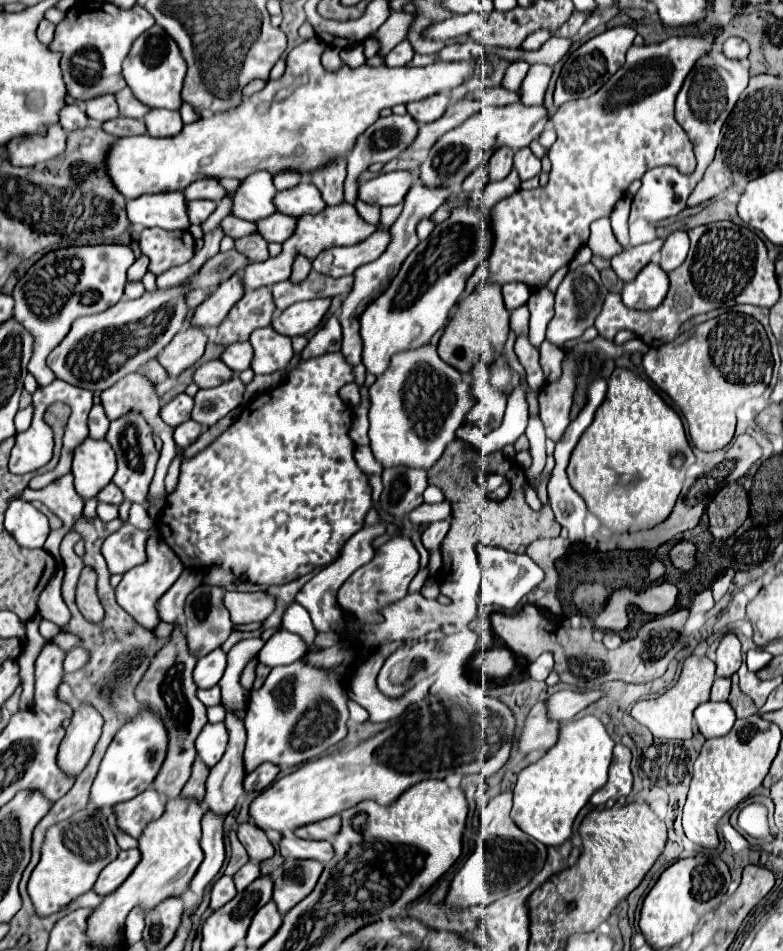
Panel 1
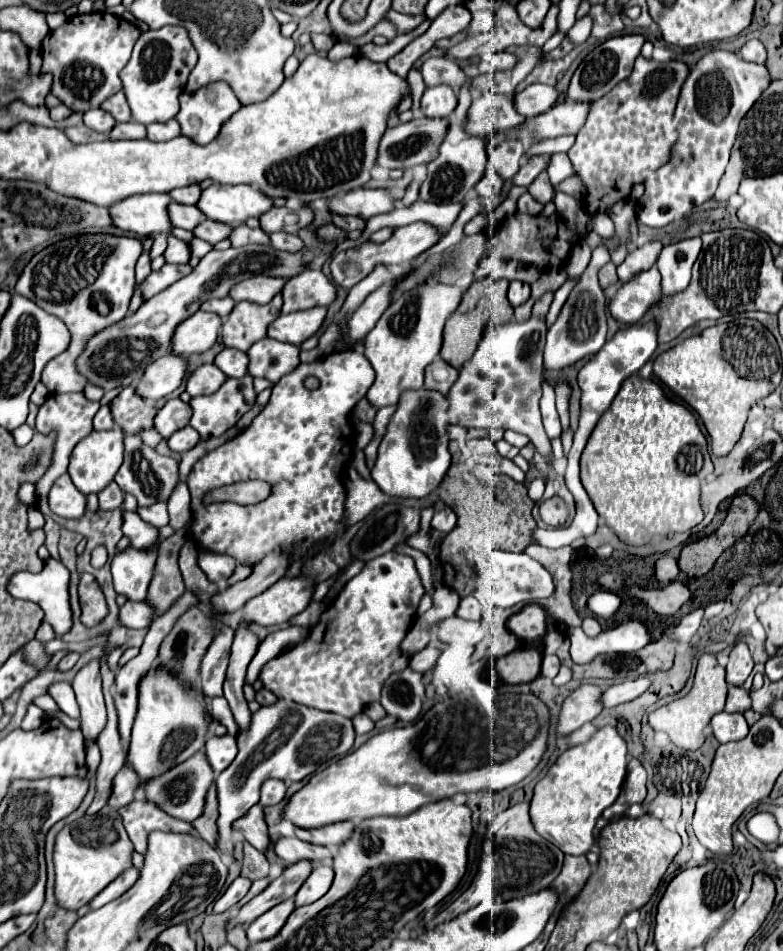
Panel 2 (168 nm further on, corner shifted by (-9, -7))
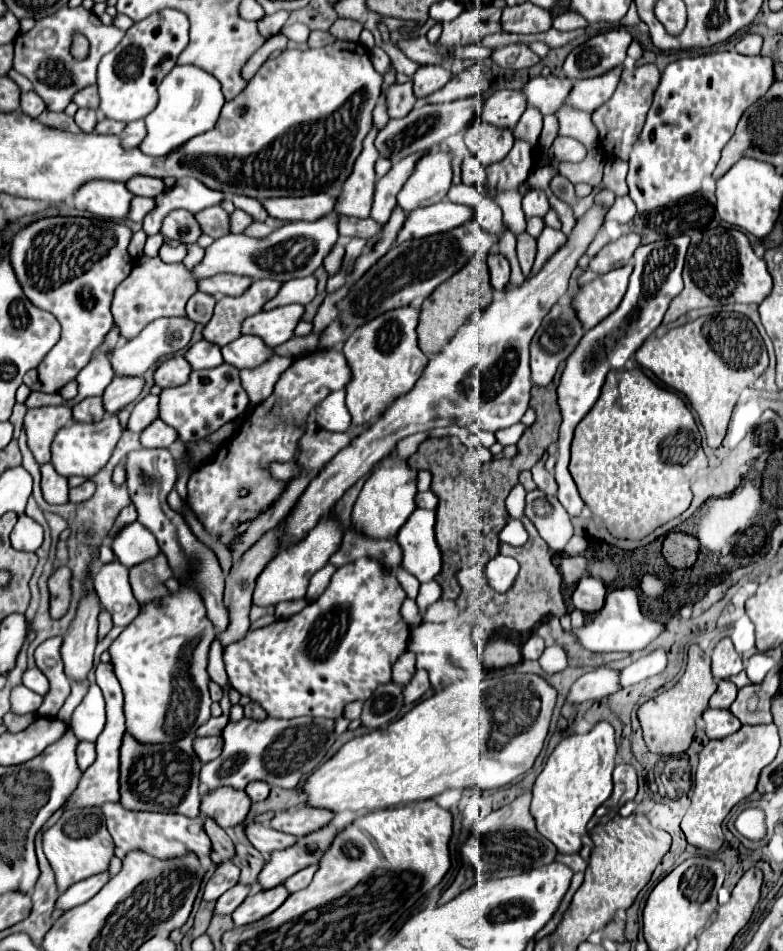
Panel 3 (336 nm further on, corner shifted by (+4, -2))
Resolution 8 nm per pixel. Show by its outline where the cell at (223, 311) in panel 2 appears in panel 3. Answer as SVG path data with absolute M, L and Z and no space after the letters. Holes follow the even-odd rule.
M196 292L190 302L186 304L186 312L188 312L188 318L192 322L198 322L198 324L208 324L210 318L212 318L212 312L214 312L214 304L216 300L208 294L202 294L202 292Z

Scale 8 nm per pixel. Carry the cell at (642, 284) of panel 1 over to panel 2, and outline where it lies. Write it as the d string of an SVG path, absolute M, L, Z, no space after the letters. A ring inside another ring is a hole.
M651 267L617 291L617 295L609 303L609 311L617 319L617 323L637 323L659 299L661 275L657 267Z

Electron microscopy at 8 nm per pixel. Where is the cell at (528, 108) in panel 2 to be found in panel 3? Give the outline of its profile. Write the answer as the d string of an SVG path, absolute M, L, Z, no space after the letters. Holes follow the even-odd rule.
M562 74L536 76L524 86L528 104L536 106L542 114L556 114L556 110L566 102L576 80L564 78Z

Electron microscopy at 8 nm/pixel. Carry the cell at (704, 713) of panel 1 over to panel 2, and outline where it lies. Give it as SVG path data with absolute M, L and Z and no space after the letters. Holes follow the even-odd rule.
M721 711L711 719L711 729L719 743L729 743L729 741L741 741L747 735L749 725L741 713Z

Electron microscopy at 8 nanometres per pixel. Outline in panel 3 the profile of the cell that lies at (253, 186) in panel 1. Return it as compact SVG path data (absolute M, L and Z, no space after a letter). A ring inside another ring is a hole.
M178 178L176 184L168 190L164 190L160 196L156 196L156 208L152 212L146 214L146 218L142 220L142 228L148 236L158 234L162 220L168 212L176 210L176 208L184 208L188 212L196 212L196 210L204 210L206 206L214 206L220 204L224 198L222 192L214 192L206 186L202 186L202 182L194 180L194 178Z

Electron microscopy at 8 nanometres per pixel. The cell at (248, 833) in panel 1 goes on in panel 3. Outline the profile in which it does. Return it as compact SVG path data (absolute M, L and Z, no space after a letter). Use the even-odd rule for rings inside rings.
M220 786L216 790L202 792L200 814L216 820L224 830L234 828L244 822L250 810L250 798L246 798L244 790L232 790L230 786Z

